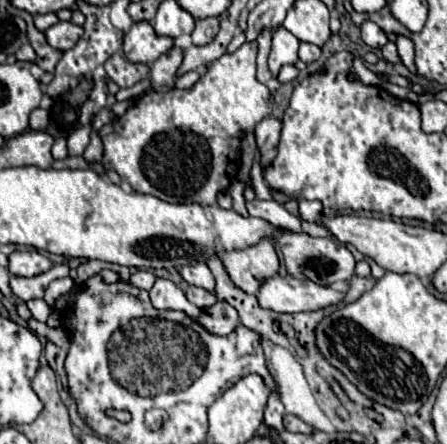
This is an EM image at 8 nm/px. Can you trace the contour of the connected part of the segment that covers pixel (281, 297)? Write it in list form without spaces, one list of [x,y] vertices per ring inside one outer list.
[[[273,275],[261,281],[257,301],[263,309],[275,313],[301,313],[315,311],[329,305],[337,305],[343,293],[331,287],[319,287],[317,283],[307,283],[307,279]]]

